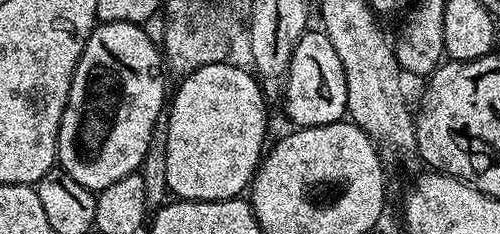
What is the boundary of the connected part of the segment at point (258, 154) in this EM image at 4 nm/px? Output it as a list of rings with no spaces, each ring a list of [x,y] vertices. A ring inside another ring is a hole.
[[[231,63],[205,65],[195,70],[178,83],[181,85],[177,93],[174,96],[172,93],[168,101],[167,119],[163,124],[165,180],[174,197],[182,200],[231,200],[240,197],[250,187],[253,174],[263,159],[265,127],[269,124],[269,116],[265,113],[267,97],[252,71],[244,72]]]

